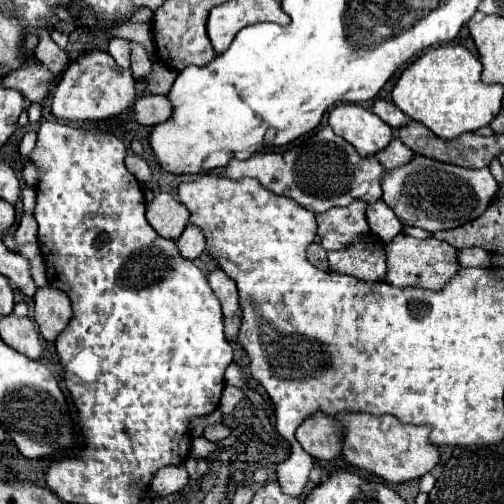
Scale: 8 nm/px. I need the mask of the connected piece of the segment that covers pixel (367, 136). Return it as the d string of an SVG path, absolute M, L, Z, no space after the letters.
M338 104L330 112L330 126L338 136L350 142L360 156L374 156L394 138L386 122L358 104Z

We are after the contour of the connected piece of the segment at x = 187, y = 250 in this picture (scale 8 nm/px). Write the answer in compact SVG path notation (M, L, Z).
M186 226L186 230L182 232L182 236L178 238L178 250L180 256L186 260L196 260L204 248L206 248L206 238L202 234L202 230L194 228L194 226Z

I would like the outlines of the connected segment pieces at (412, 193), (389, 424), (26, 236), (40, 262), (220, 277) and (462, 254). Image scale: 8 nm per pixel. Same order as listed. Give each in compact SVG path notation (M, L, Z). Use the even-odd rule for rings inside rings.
M414 156L408 164L384 172L382 190L382 200L394 210L404 226L440 232L458 228L478 218L494 200L498 182L488 168L462 168L424 156Z
M338 414L338 420L344 422L346 426L346 438L344 438L344 458L362 470L370 470L372 474L388 480L388 482L408 482L408 480L416 480L422 478L424 474L428 474L432 468L436 468L440 464L440 448L428 440L430 436L430 426L416 426L416 424L402 424L398 418L394 416L372 416L372 414Z
M24 214L22 220L20 220L20 226L16 230L16 244L26 244L30 240L36 240L38 236L38 224L36 224L36 218L32 214Z
M36 256L30 260L30 274L32 280L36 284L36 288L44 288L46 286L46 264L42 256Z
M216 268L216 270L210 274L210 288L212 288L212 292L216 294L216 298L218 298L220 304L222 304L222 314L224 314L226 318L236 316L238 310L240 310L236 284L234 284L220 268Z
M458 250L458 262L460 266L464 268L470 268L470 266L490 266L490 254L486 250Z

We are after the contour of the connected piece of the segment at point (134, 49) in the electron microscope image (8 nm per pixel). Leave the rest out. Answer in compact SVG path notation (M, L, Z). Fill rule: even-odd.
M130 42L130 56L132 56L132 66L130 66L132 76L136 80L142 80L142 74L150 72L152 62L150 62L146 50L140 44L136 44L136 42Z

